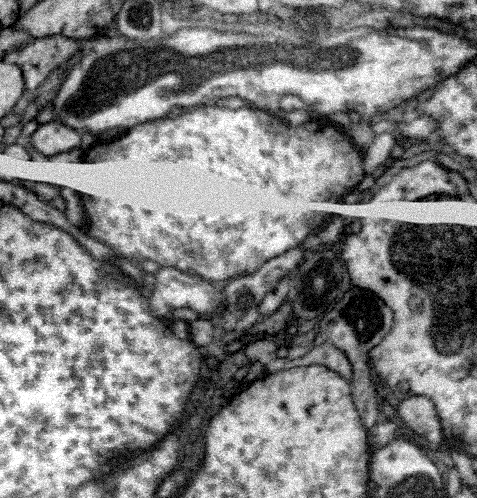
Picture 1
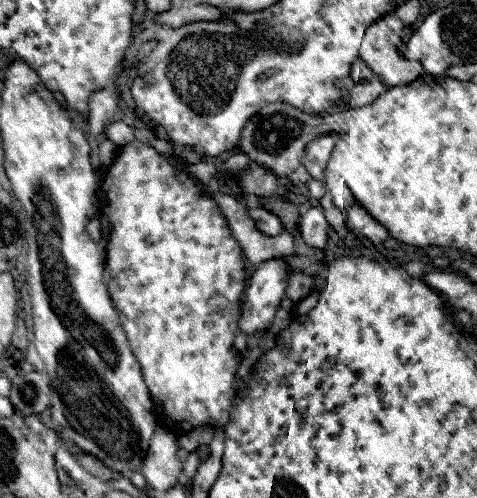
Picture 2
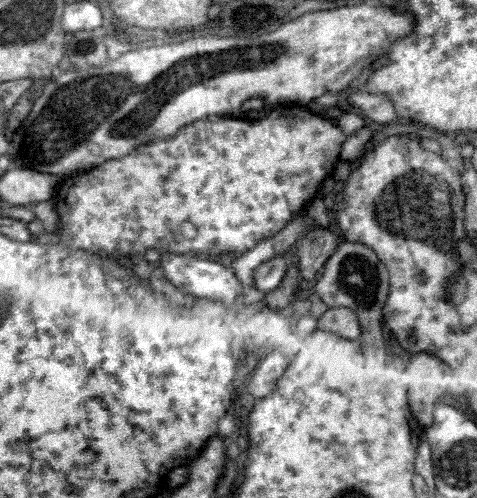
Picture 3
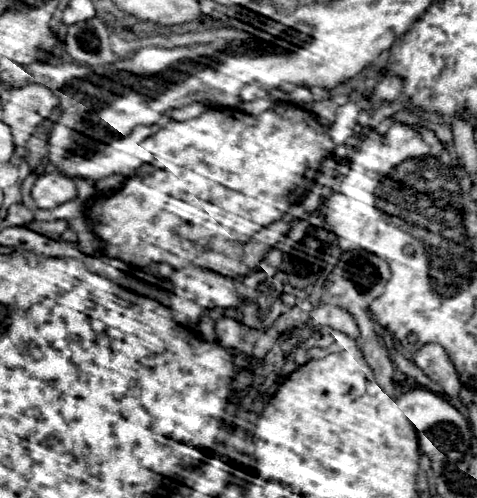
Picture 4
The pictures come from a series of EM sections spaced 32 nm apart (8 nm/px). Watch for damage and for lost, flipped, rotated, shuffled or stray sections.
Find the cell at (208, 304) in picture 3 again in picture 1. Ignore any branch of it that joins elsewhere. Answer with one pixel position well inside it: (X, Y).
(201, 330)

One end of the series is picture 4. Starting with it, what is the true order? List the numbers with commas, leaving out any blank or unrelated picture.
4, 1, 2, 3

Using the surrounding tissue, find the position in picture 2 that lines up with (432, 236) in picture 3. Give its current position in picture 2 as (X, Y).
(235, 59)

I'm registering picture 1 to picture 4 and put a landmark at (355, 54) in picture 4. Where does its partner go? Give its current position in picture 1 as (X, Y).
(400, 87)

